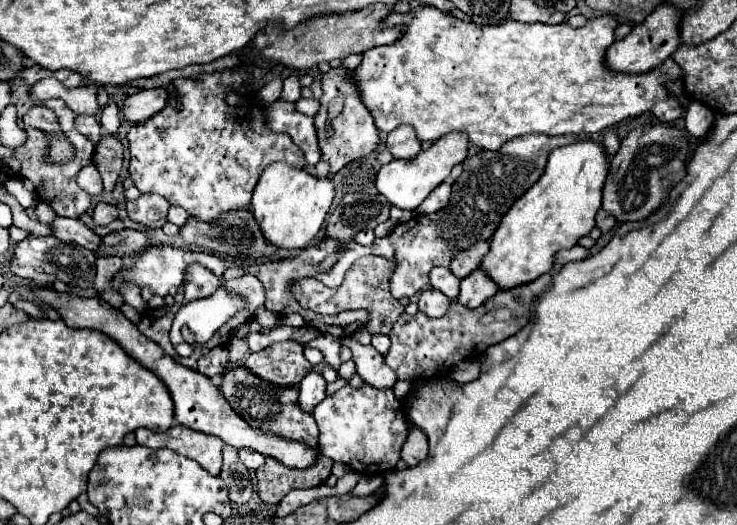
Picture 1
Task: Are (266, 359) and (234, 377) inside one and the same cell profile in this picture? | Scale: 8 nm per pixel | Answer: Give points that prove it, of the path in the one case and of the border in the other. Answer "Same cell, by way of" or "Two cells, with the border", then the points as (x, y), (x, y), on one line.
Two cells, with the border (244, 363), (257, 376), (277, 386), (300, 385)

